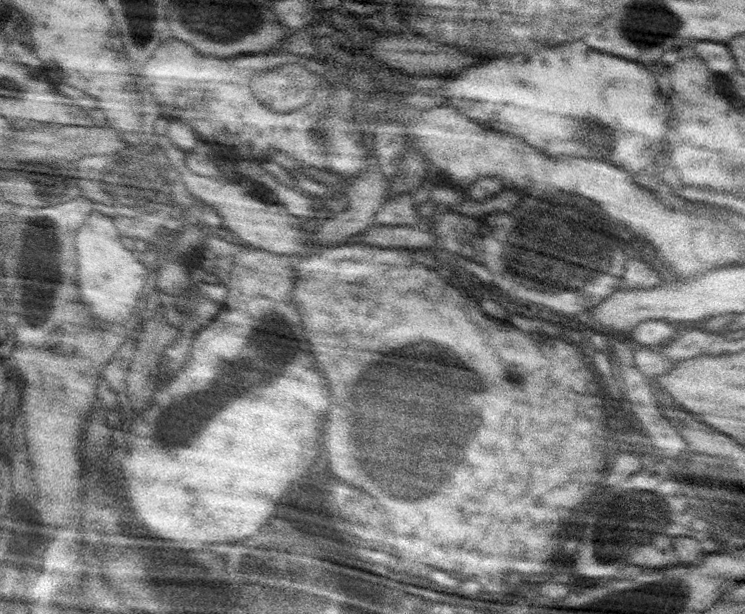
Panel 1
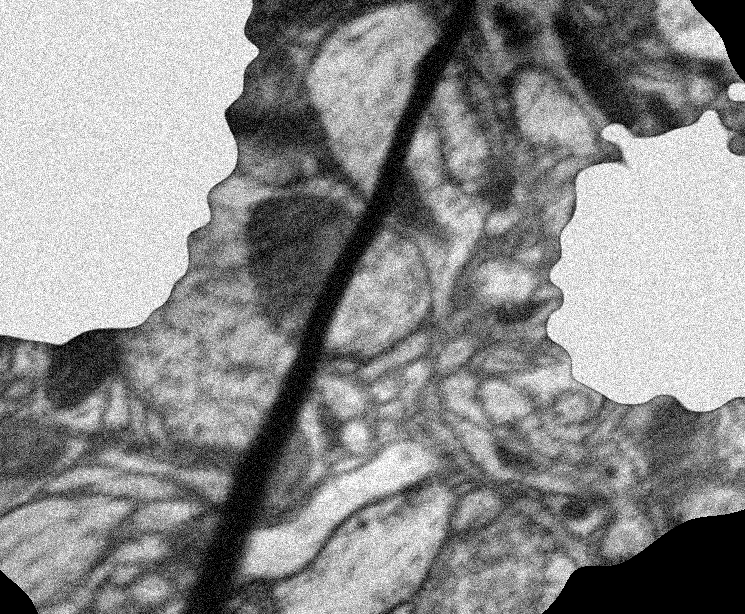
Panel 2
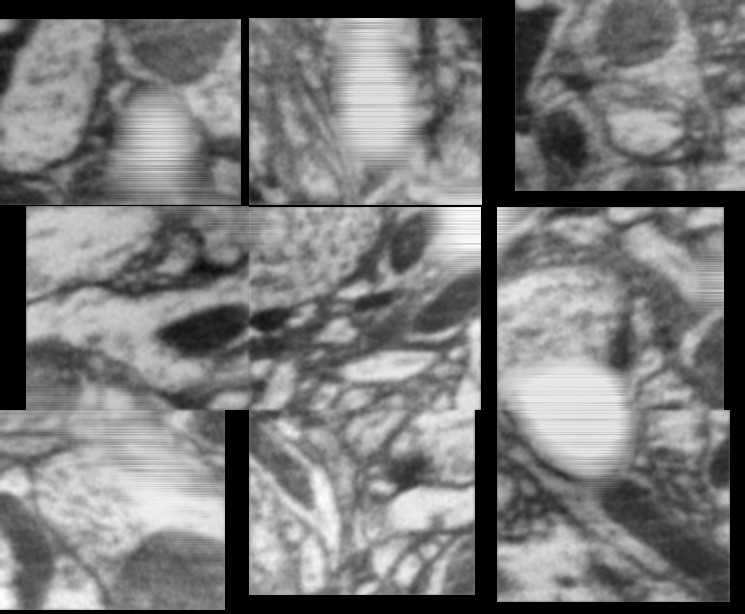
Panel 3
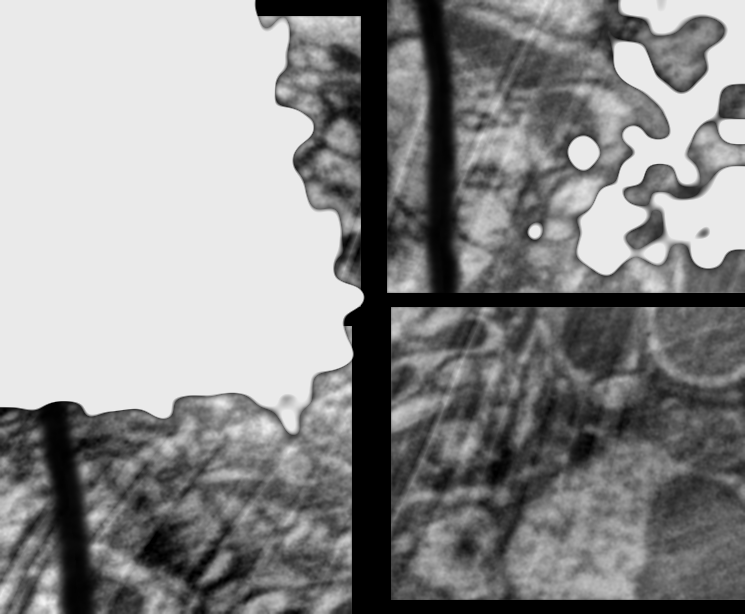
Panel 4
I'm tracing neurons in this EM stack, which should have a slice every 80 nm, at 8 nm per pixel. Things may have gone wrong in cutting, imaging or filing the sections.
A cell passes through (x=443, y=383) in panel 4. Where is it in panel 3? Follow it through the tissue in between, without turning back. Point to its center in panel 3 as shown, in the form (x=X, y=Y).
(x=354, y=399)

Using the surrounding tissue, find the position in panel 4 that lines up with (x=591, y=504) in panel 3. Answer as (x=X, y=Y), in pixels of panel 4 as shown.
(x=546, y=52)

